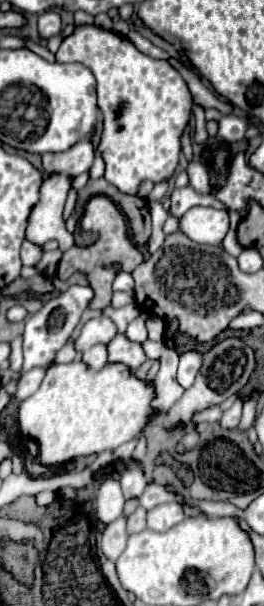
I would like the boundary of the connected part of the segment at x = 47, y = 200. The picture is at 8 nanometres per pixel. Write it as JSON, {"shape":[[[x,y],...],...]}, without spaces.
{"shape":[[[46,174],[44,184],[40,188],[40,204],[32,210],[28,220],[26,238],[30,242],[46,244],[48,240],[56,240],[62,252],[74,246],[74,238],[66,229],[64,218],[62,218],[70,188],[72,188],[70,176]]]}

